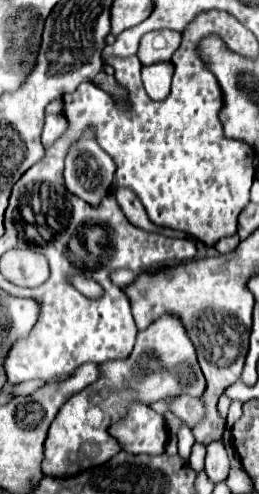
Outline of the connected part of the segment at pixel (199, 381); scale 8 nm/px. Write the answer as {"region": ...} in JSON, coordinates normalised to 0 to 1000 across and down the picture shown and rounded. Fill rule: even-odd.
{"region":[[[680,636],[618,640],[556,672],[533,672],[502,725],[440,729],[440,737],[394,737],[386,769],[255,810],[193,858],[185,887],[170,895],[162,955],[185,964],[278,964],[286,955],[317,955],[317,947],[402,939],[425,931],[425,923],[456,919],[456,895],[417,879],[417,862],[432,858],[432,842],[417,834],[479,834],[486,818],[525,806],[556,818],[587,818],[618,810],[618,802],[780,802],[788,785],[795,773],[757,729],[757,709],[703,648]],[[355,826],[402,834],[402,846],[378,862],[340,854],[340,834]]]}

